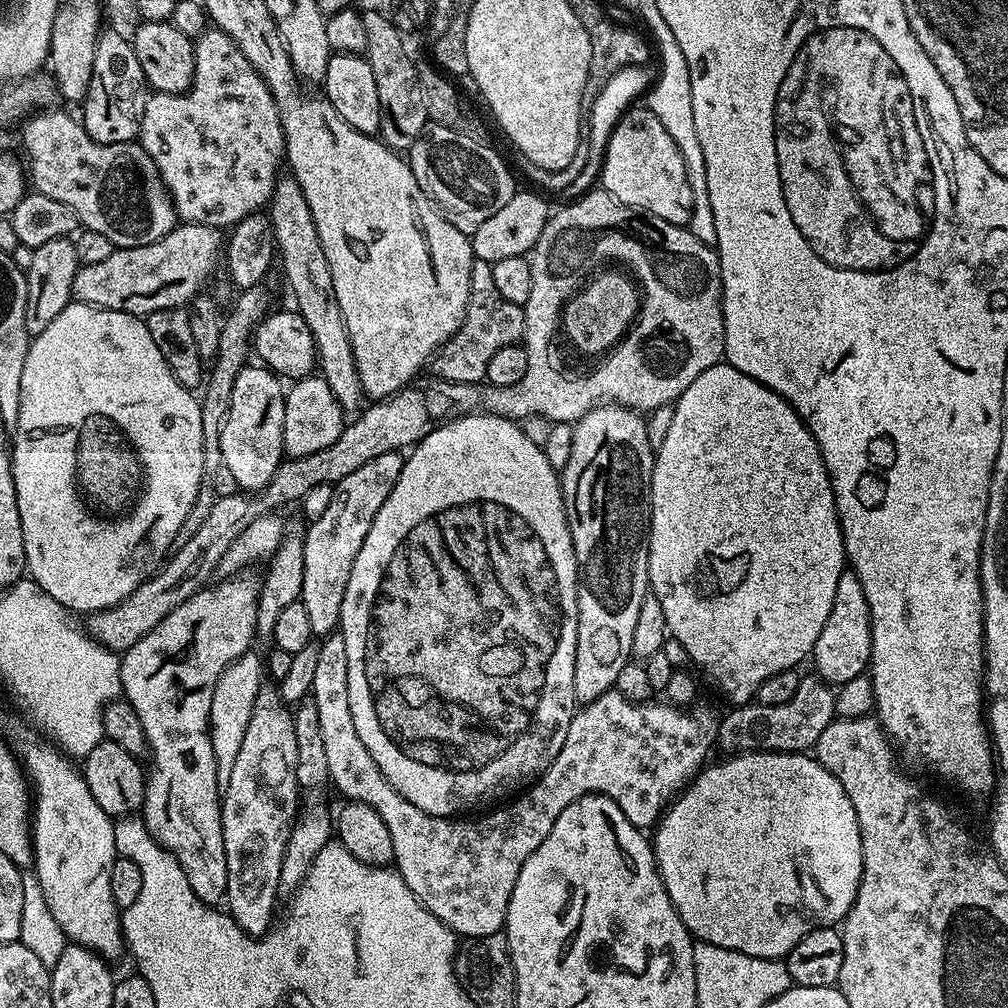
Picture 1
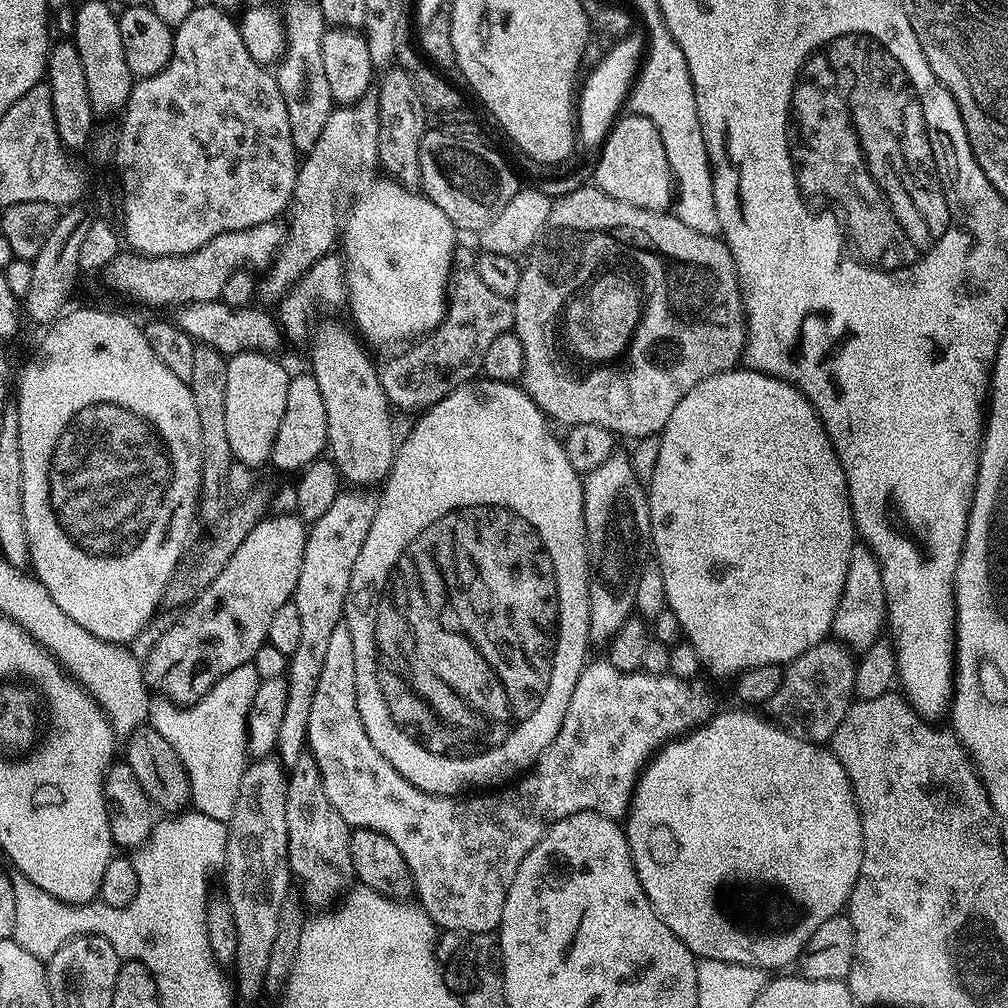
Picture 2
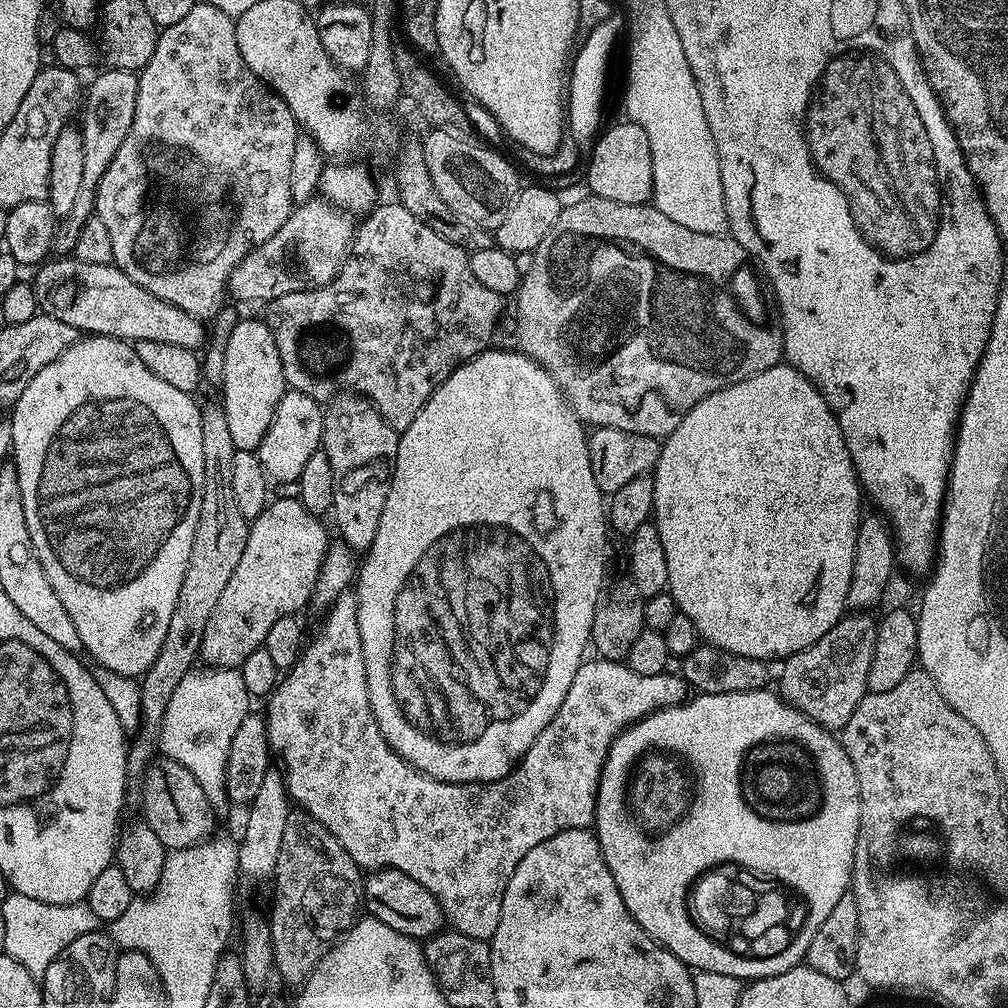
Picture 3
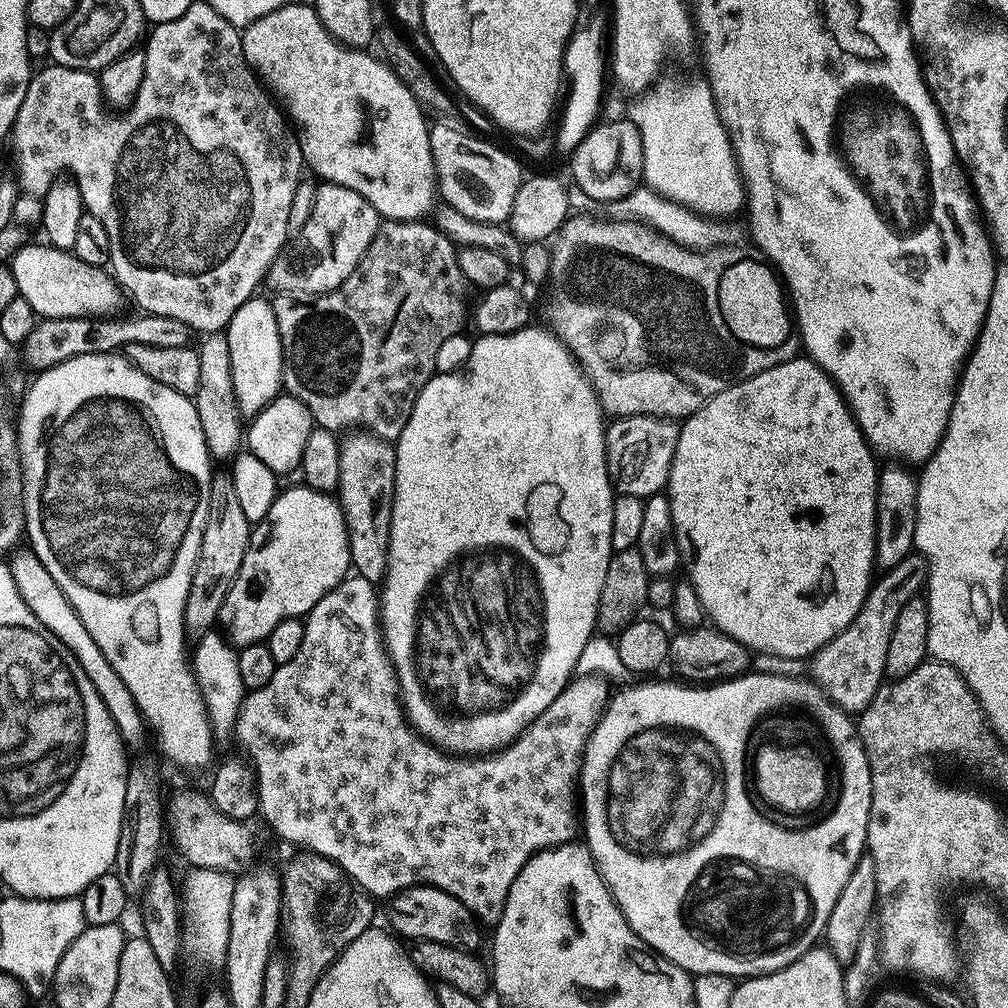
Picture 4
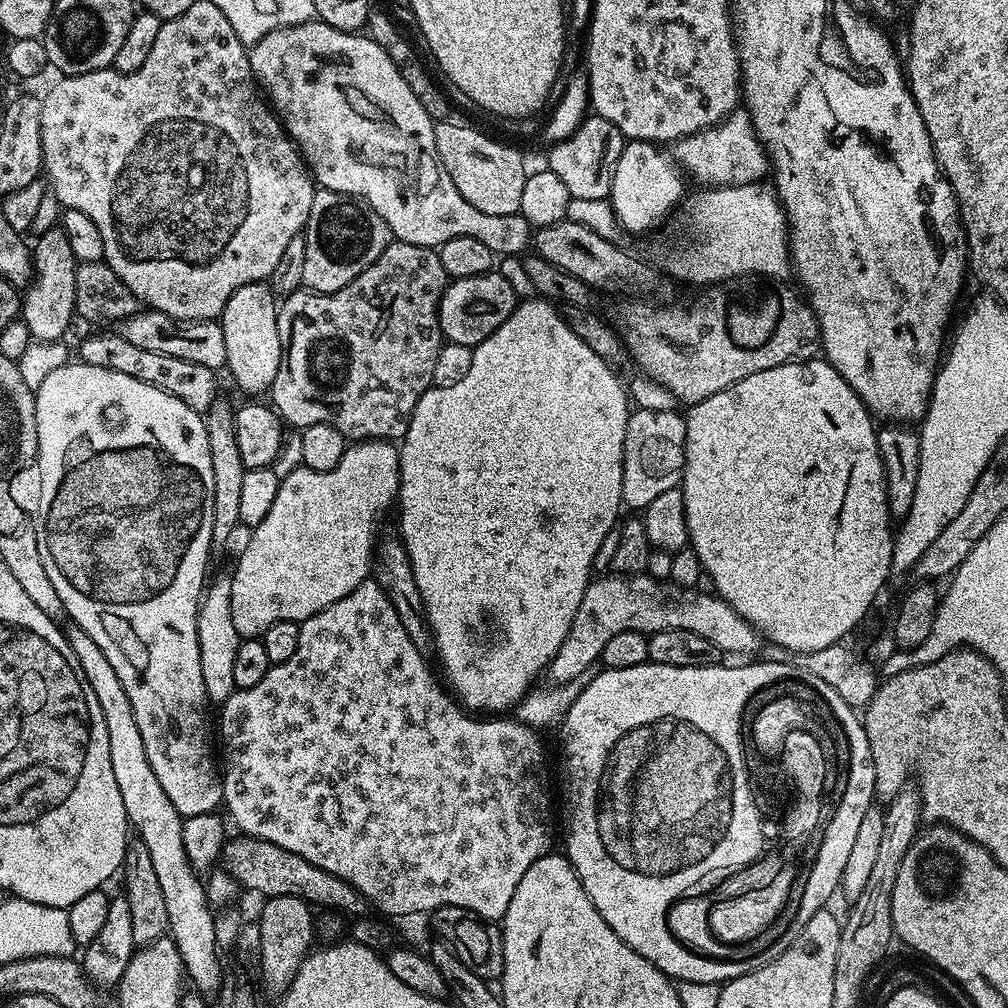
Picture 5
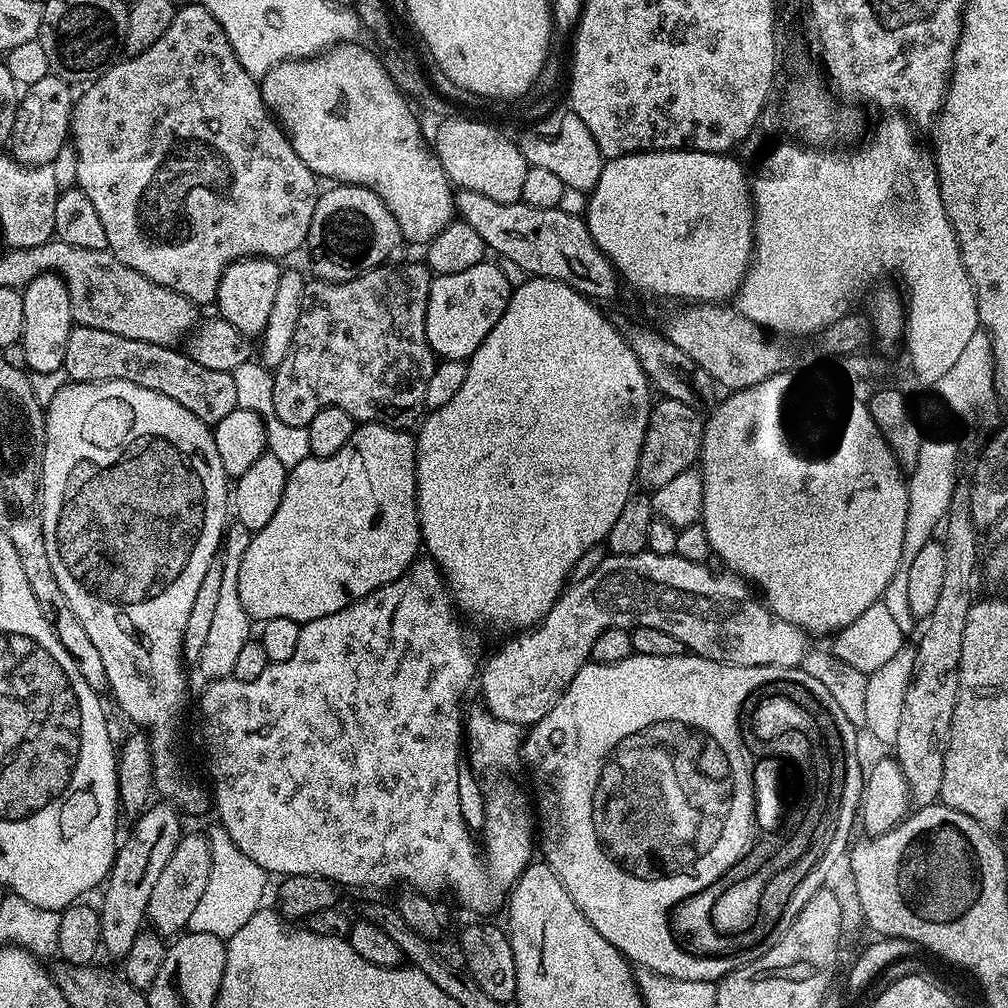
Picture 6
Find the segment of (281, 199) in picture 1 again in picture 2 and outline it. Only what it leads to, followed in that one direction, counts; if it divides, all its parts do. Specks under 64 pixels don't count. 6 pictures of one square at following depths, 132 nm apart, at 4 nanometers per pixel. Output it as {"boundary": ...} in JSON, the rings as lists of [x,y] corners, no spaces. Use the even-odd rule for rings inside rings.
{"boundary":[[[328,324],[318,328],[310,336],[310,375],[318,382],[318,390],[322,390],[322,402],[326,402],[326,452],[345,485],[368,490],[371,484],[379,485],[387,480],[392,471],[398,447],[397,441],[392,441],[393,413],[376,373],[377,365],[372,364],[342,329],[331,328]]]}

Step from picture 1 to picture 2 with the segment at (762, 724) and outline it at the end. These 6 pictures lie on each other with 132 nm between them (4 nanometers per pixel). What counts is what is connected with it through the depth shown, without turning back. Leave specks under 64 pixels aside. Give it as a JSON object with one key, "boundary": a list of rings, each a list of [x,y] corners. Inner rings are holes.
{"boundary":[[[826,638],[818,646],[810,646],[806,654],[794,658],[784,668],[784,681],[778,686],[778,694],[766,705],[771,719],[789,730],[803,734],[813,744],[823,745],[831,741],[834,730],[846,718],[854,703],[854,674],[856,660],[852,649],[845,648],[839,640]]]}

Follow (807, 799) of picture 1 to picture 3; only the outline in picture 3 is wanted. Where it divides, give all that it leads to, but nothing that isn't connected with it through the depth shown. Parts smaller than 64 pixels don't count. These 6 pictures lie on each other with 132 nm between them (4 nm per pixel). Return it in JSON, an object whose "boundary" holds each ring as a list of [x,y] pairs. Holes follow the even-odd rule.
{"boundary":[[[754,688],[751,690],[741,690],[738,692],[723,692],[722,694],[700,694],[695,698],[689,699],[682,704],[674,704],[667,708],[659,709],[651,712],[649,716],[642,720],[635,721],[628,725],[616,741],[610,746],[608,757],[604,763],[604,769],[600,775],[600,788],[596,792],[596,818],[594,821],[594,831],[596,833],[596,841],[600,843],[600,849],[604,855],[604,860],[608,863],[608,869],[614,874],[614,882],[618,886],[618,890],[622,894],[622,898],[626,902],[626,906],[630,910],[630,914],[634,917],[659,944],[669,948],[682,963],[688,965],[689,969],[699,970],[701,972],[713,972],[714,974],[730,974],[734,978],[738,978],[741,982],[751,982],[754,980],[763,980],[765,976],[777,976],[786,970],[797,967],[807,957],[810,942],[814,942],[814,934],[818,934],[818,926],[822,926],[822,922],[826,922],[830,910],[834,910],[834,906],[838,906],[838,898],[842,898],[849,891],[850,885],[854,880],[854,869],[856,866],[856,853],[858,845],[861,843],[860,838],[860,783],[856,777],[854,766],[850,762],[850,758],[846,754],[843,744],[829,729],[823,724],[811,721],[806,726],[796,726],[790,720],[784,720],[782,712],[786,710],[788,701],[781,698],[775,691],[765,690],[764,688]],[[776,734],[788,734],[788,736],[798,736],[806,740],[806,762],[812,760],[812,768],[814,772],[824,774],[814,774],[818,780],[816,782],[826,781],[828,785],[827,804],[824,805],[824,812],[816,819],[809,821],[808,824],[798,824],[798,826],[776,826],[776,824],[766,824],[762,818],[763,812],[772,812],[778,808],[784,808],[780,804],[780,800],[776,796],[762,797],[762,788],[752,784],[752,776],[756,776],[756,780],[760,780],[760,784],[764,784],[764,780],[768,780],[768,776],[776,776],[776,772],[764,772],[764,768],[760,768],[760,772],[752,772],[752,752],[756,752],[754,742],[762,740],[762,738],[770,738]],[[712,860],[744,860],[746,864],[757,864],[759,868],[764,868],[764,872],[784,872],[784,878],[790,881],[790,886],[799,894],[793,894],[790,898],[790,904],[786,904],[786,912],[778,912],[778,914],[770,914],[770,916],[754,916],[754,934],[758,936],[758,942],[764,944],[756,944],[754,952],[758,956],[754,958],[762,958],[758,960],[740,960],[740,956],[732,956],[730,946],[734,942],[744,942],[744,916],[742,916],[742,906],[732,906],[732,904],[722,904],[722,912],[726,916],[726,926],[724,928],[714,928],[708,926],[708,930],[697,932],[692,928],[692,924],[688,924],[688,916],[684,913],[684,884],[688,884],[688,880],[692,880],[692,876],[696,876],[696,872],[700,872],[700,868],[704,868],[704,864],[712,864]]]}

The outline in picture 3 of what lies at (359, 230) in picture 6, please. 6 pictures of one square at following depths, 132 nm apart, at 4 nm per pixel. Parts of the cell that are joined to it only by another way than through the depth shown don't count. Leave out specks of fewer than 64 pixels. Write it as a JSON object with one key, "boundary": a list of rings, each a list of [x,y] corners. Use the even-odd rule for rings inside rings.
{"boundary":[[[313,198],[305,204],[293,207],[288,220],[281,228],[274,235],[267,237],[263,244],[253,247],[244,259],[237,263],[228,278],[231,295],[233,292],[244,300],[264,302],[282,298],[282,294],[307,292],[309,288],[326,287],[340,273],[340,268],[349,259],[348,247],[351,246],[356,232],[358,236],[358,224],[356,228],[352,220],[355,220],[353,213],[344,211],[343,208],[324,198]]]}

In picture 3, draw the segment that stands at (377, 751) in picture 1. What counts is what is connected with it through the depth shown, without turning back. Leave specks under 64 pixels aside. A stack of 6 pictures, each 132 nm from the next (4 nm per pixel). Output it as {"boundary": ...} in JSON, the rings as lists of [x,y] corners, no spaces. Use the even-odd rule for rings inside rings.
{"boundary":[[[485,350],[479,356],[474,356],[470,360],[463,361],[449,376],[436,387],[436,393],[426,402],[426,406],[410,422],[410,426],[405,432],[399,433],[400,445],[396,455],[396,466],[392,470],[392,485],[386,498],[386,506],[382,510],[382,522],[378,524],[378,534],[374,536],[374,542],[368,548],[362,563],[358,568],[358,579],[354,584],[356,593],[356,609],[359,612],[359,630],[362,638],[362,650],[364,651],[364,661],[366,662],[366,678],[368,679],[368,693],[372,702],[372,709],[376,714],[382,734],[386,738],[389,747],[395,749],[404,759],[411,761],[421,772],[428,776],[435,777],[436,780],[445,780],[451,784],[489,784],[491,780],[501,780],[507,776],[513,768],[519,764],[520,760],[530,750],[530,746],[546,730],[546,726],[558,714],[566,694],[570,690],[570,682],[574,682],[574,674],[579,670],[582,661],[585,659],[584,647],[588,648],[591,641],[591,626],[594,622],[597,608],[602,603],[602,593],[604,586],[604,563],[608,560],[608,536],[610,537],[610,525],[608,523],[608,513],[606,511],[606,496],[601,492],[598,482],[594,478],[594,470],[590,466],[590,450],[588,449],[589,433],[586,429],[585,421],[576,415],[567,396],[560,390],[560,385],[552,377],[551,372],[547,372],[543,364],[532,359],[531,356],[524,355],[523,351],[516,352],[492,352]]]}

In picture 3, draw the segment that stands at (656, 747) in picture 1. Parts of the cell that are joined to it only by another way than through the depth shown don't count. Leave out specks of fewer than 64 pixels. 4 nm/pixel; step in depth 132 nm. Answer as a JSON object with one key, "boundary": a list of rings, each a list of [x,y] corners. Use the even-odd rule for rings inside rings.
{"boundary":[[[349,590],[342,593],[334,601],[332,607],[327,609],[325,616],[328,617],[325,618],[324,625],[317,630],[316,637],[313,640],[311,637],[307,641],[304,651],[300,654],[300,661],[293,668],[287,669],[286,675],[278,685],[279,691],[271,697],[270,703],[272,705],[269,706],[268,712],[266,711],[268,738],[271,741],[271,747],[277,753],[280,751],[284,755],[282,775],[287,784],[289,797],[296,804],[297,802],[300,803],[301,805],[297,805],[307,815],[317,820],[333,836],[339,838],[344,849],[350,854],[350,858],[354,858],[354,862],[360,869],[387,870],[389,868],[397,868],[406,874],[410,874],[410,878],[422,882],[422,886],[426,886],[426,890],[430,890],[430,894],[434,894],[434,898],[442,906],[447,923],[455,931],[466,934],[470,938],[478,938],[479,940],[491,941],[494,930],[498,930],[498,922],[502,918],[502,898],[506,894],[506,886],[510,882],[514,870],[518,870],[518,862],[522,862],[522,858],[526,858],[526,854],[530,854],[530,850],[534,850],[534,846],[538,846],[550,838],[554,838],[554,834],[558,834],[559,832],[574,830],[575,828],[591,829],[593,827],[596,818],[596,792],[600,788],[600,775],[604,769],[604,763],[608,757],[610,746],[616,741],[616,737],[629,724],[644,719],[651,712],[667,708],[674,704],[685,703],[686,697],[689,695],[687,692],[690,692],[689,685],[686,683],[684,677],[672,670],[665,670],[658,674],[647,676],[646,674],[634,674],[634,670],[630,670],[627,663],[619,660],[585,659],[581,663],[579,670],[574,674],[574,682],[570,682],[570,690],[566,694],[566,698],[562,702],[558,714],[554,714],[554,718],[548,723],[546,730],[542,730],[542,734],[538,734],[538,738],[530,746],[530,750],[526,750],[526,754],[519,764],[507,776],[504,776],[501,780],[491,780],[489,784],[451,784],[445,780],[436,780],[435,777],[421,772],[411,761],[404,759],[395,749],[389,747],[386,738],[382,734],[382,730],[376,721],[376,714],[372,709],[370,694],[368,693],[366,662],[364,661],[364,651],[362,650],[359,612],[356,609],[355,591]],[[304,716],[312,716],[312,721],[308,724],[308,745],[305,748]]]}

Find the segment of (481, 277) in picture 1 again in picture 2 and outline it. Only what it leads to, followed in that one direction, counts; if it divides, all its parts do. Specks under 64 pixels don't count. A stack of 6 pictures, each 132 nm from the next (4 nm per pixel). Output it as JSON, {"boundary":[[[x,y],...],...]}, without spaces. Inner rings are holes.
{"boundary":[[[464,246],[452,253],[452,275],[446,297],[444,321],[433,328],[405,356],[396,356],[377,367],[376,373],[382,382],[389,405],[404,412],[423,413],[446,398],[456,388],[481,375],[480,367],[490,342],[498,334],[513,331],[516,309],[513,301],[502,294],[494,294],[478,278],[477,253]]]}

